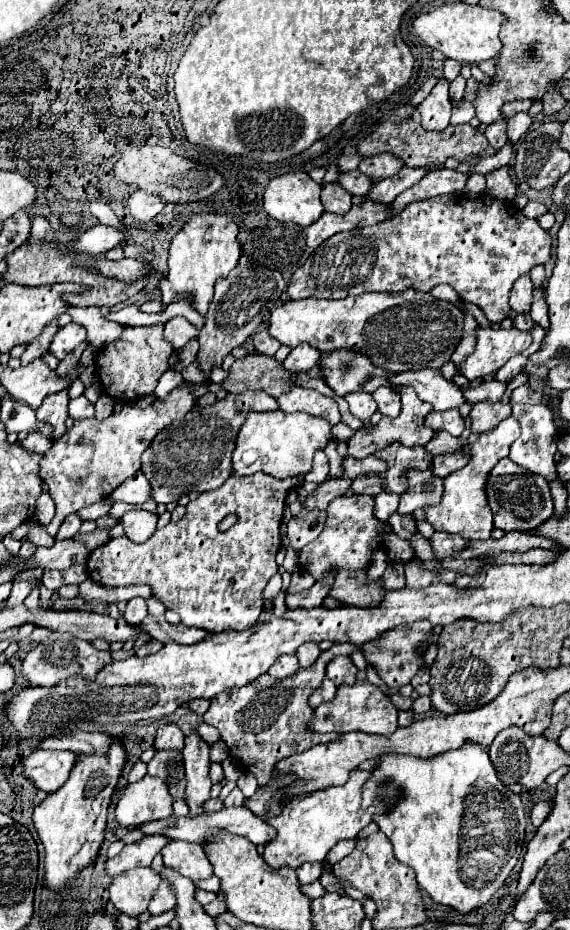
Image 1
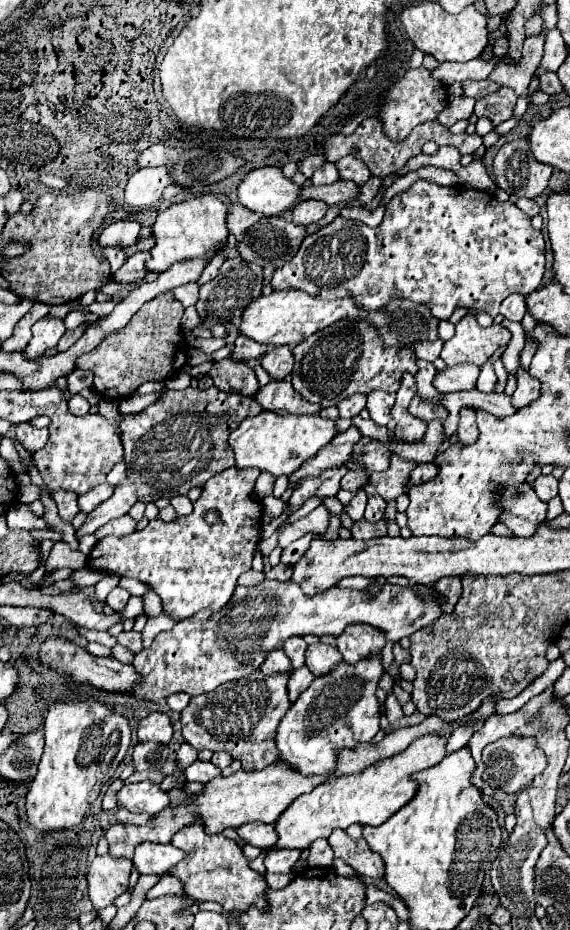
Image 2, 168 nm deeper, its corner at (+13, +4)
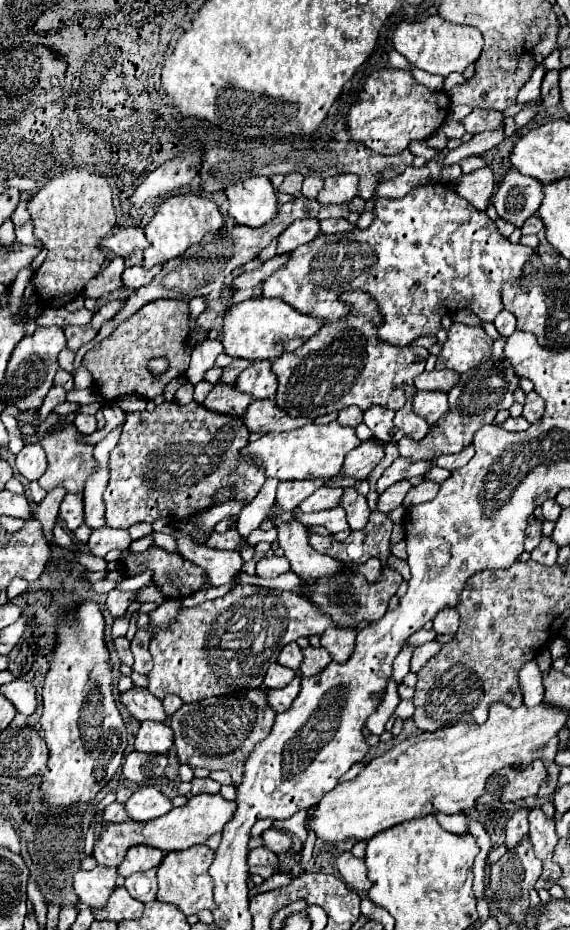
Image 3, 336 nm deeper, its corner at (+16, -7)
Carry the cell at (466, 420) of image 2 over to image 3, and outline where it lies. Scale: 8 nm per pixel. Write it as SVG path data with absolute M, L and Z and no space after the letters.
M468 445L468 447L464 447L464 451L460 451L460 453L442 455L440 459L436 459L436 465L438 465L438 467L444 467L444 469L448 469L448 471L454 471L454 469L464 467L464 465L472 459L472 455L474 455L474 447Z

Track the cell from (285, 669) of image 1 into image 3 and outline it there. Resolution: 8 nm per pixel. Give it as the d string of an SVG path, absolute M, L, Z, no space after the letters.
M270 663L268 671L266 671L266 677L264 677L264 687L266 689L282 689L292 681L294 675L296 673L292 669L288 669L280 663Z

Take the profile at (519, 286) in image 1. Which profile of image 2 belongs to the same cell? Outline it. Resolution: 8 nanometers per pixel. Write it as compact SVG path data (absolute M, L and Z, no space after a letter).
M511 294L501 304L501 314L507 320L513 320L513 322L521 322L523 316L525 316L525 312L527 312L525 296L521 296L521 294Z

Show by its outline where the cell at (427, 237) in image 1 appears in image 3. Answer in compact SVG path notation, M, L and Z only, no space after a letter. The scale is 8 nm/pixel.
M446 183L416 187L400 199L378 199L374 211L376 219L364 231L348 231L336 235L320 233L310 243L292 251L288 265L278 269L262 283L262 295L282 299L296 307L300 313L336 321L352 313L340 295L344 291L356 289L366 291L376 301L382 317L382 323L376 325L380 341L404 347L406 343L410 345L416 337L436 335L438 329L442 329L442 317L464 307L472 309L482 321L494 321L494 317L504 309L502 283L522 279L522 269L534 255L532 247L512 243L510 239L502 237L486 211L476 209L472 203L456 195L456 191Z

